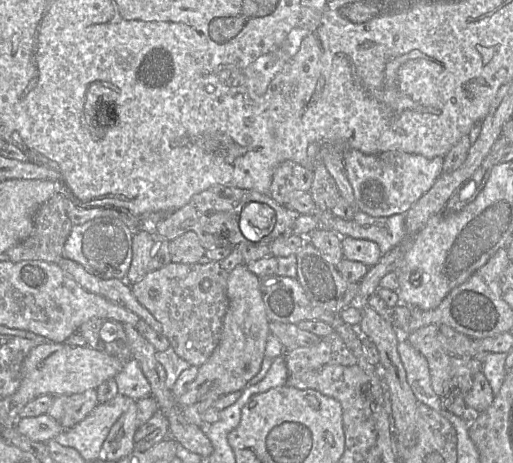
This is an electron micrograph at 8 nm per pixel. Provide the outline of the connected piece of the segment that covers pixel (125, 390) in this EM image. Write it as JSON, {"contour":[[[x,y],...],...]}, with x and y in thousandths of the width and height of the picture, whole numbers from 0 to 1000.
{"contour":[[[259,771],[244,782],[240,797],[226,808],[222,821],[234,853],[265,866],[296,855],[294,832],[279,808],[271,782]]]}

